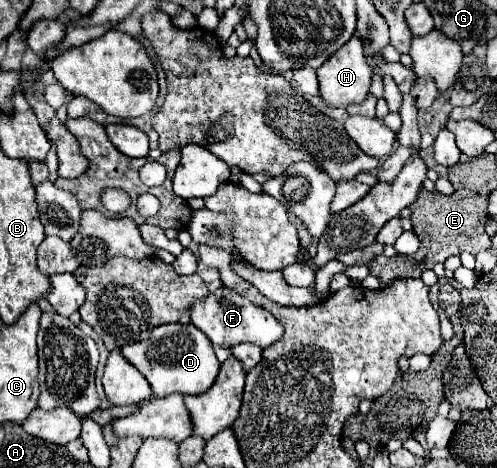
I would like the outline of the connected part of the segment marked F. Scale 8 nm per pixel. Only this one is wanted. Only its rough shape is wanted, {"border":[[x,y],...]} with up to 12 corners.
{"border":[[229,288],[195,300],[191,324],[215,346],[279,340],[283,324]]}

